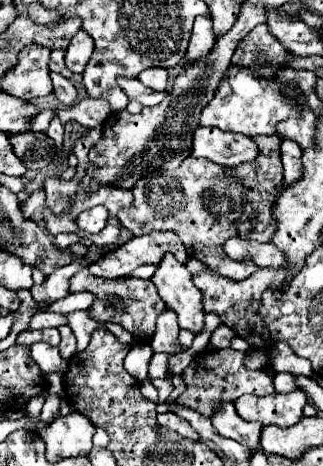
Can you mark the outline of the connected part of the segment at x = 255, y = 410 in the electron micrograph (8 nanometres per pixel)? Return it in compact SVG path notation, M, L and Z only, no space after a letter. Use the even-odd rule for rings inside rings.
M301 389L291 393L273 393L265 397L243 395L235 401L235 409L245 421L259 421L263 425L291 427L299 423L307 395Z

